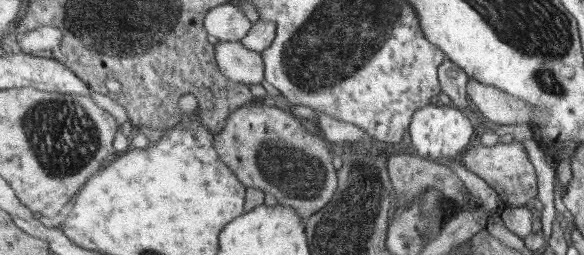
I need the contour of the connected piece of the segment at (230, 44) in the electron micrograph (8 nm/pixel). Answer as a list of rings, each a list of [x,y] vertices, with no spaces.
[[[220,41],[216,43],[216,56],[223,74],[232,82],[257,85],[266,81],[262,55],[247,49],[241,41]]]

